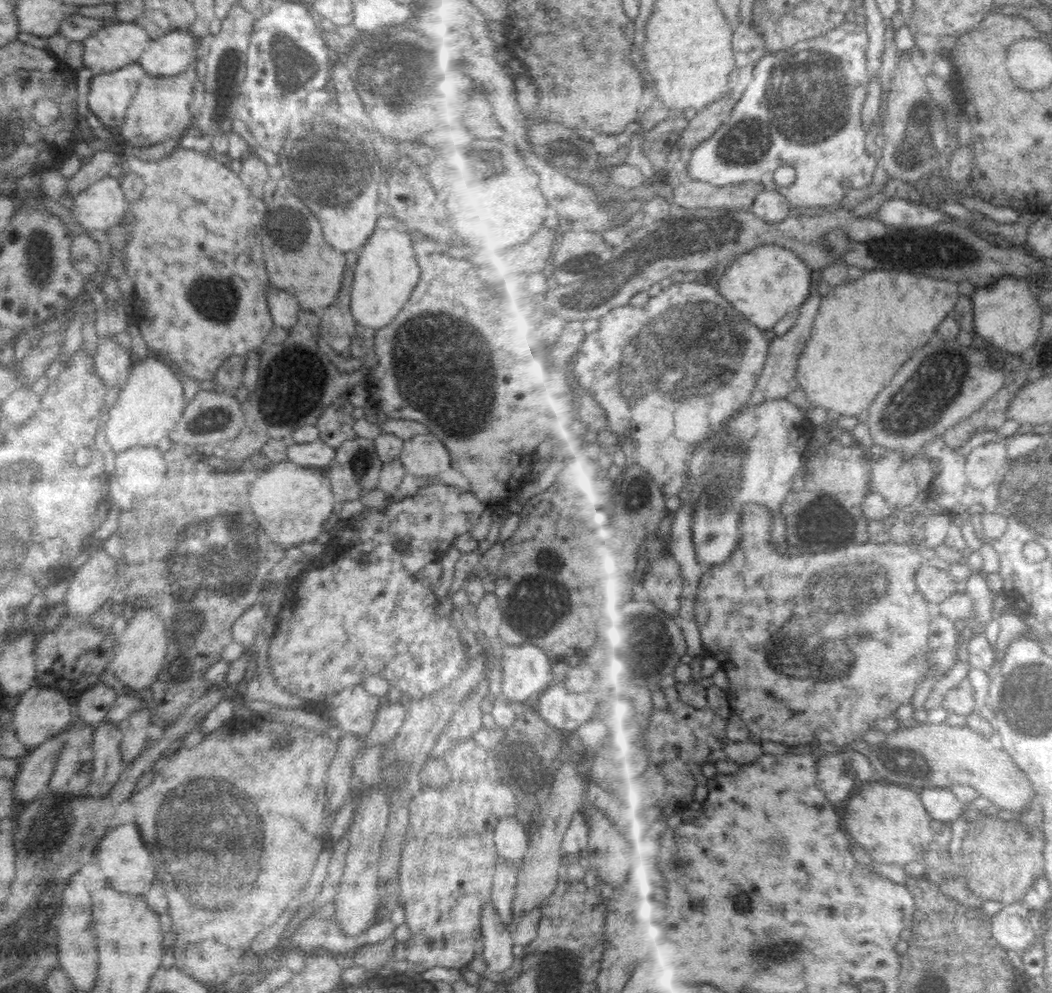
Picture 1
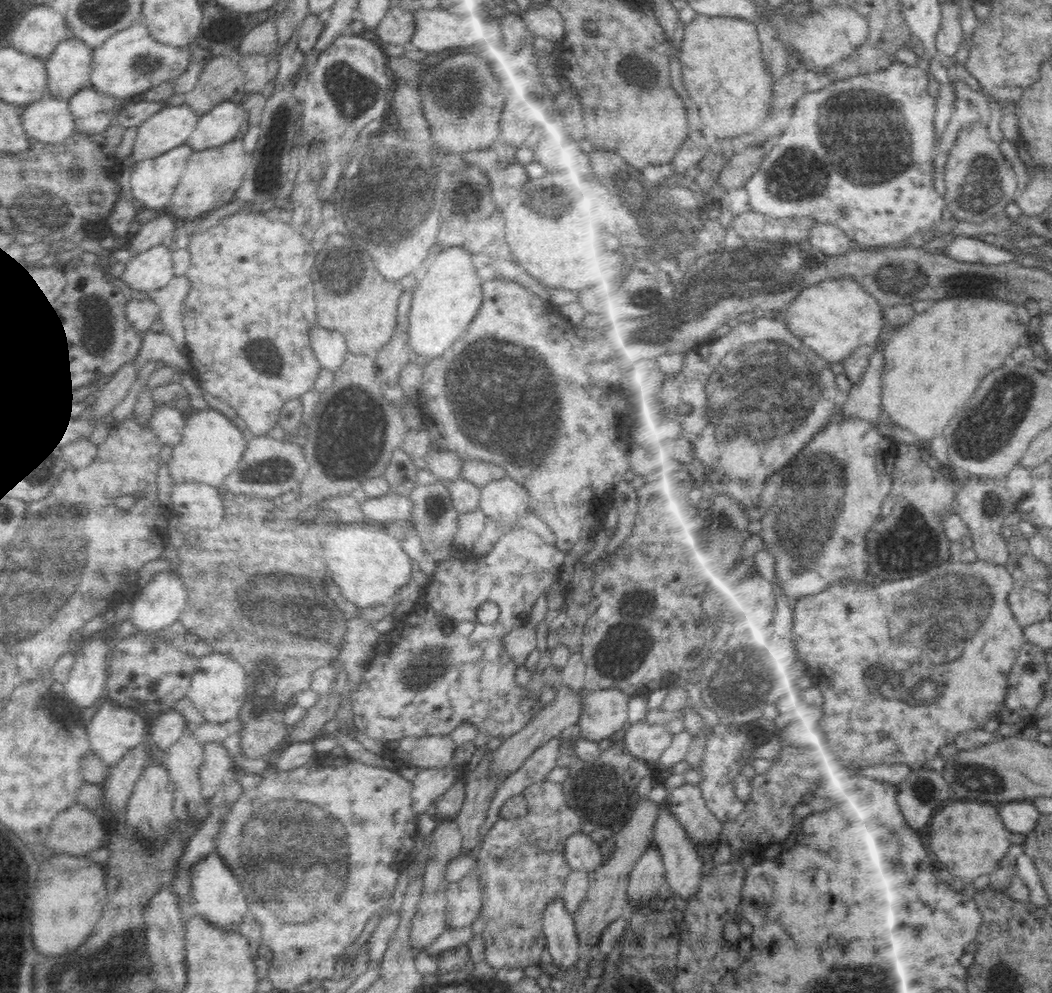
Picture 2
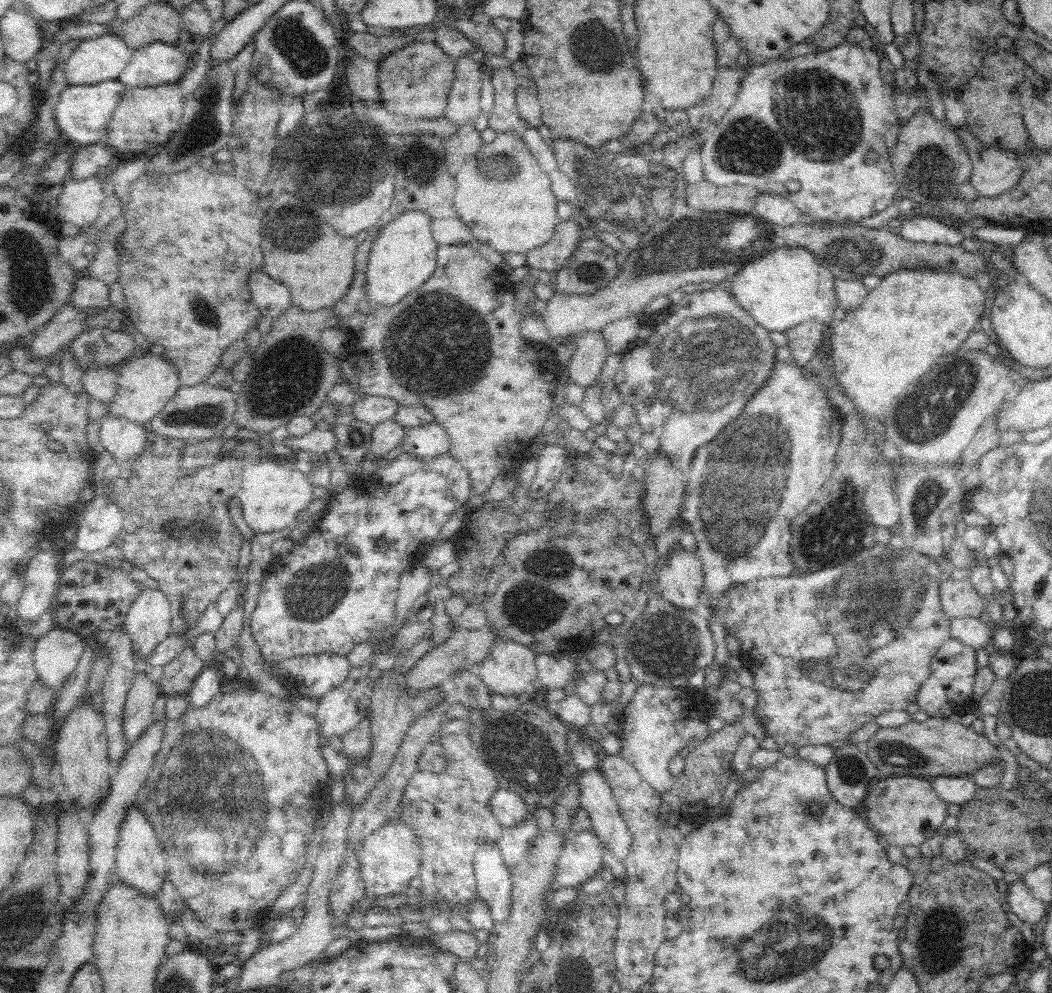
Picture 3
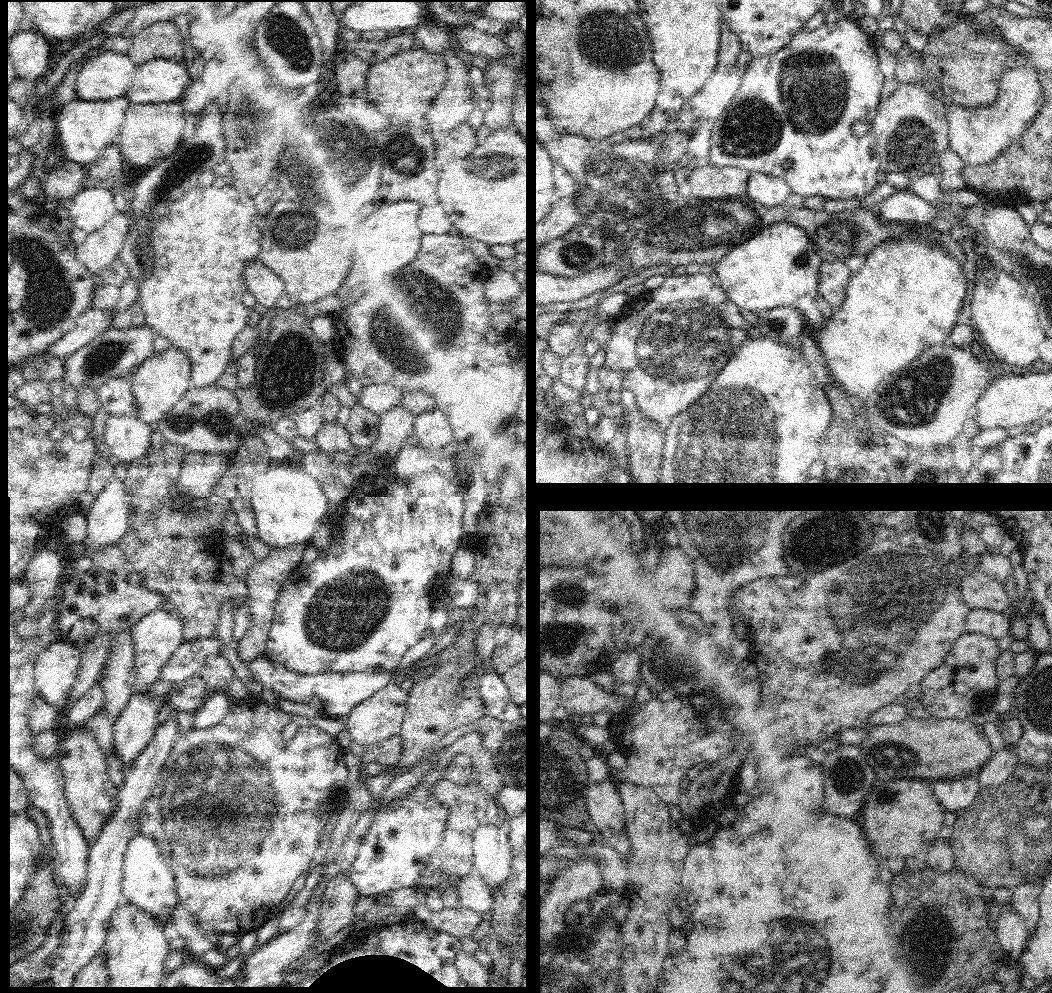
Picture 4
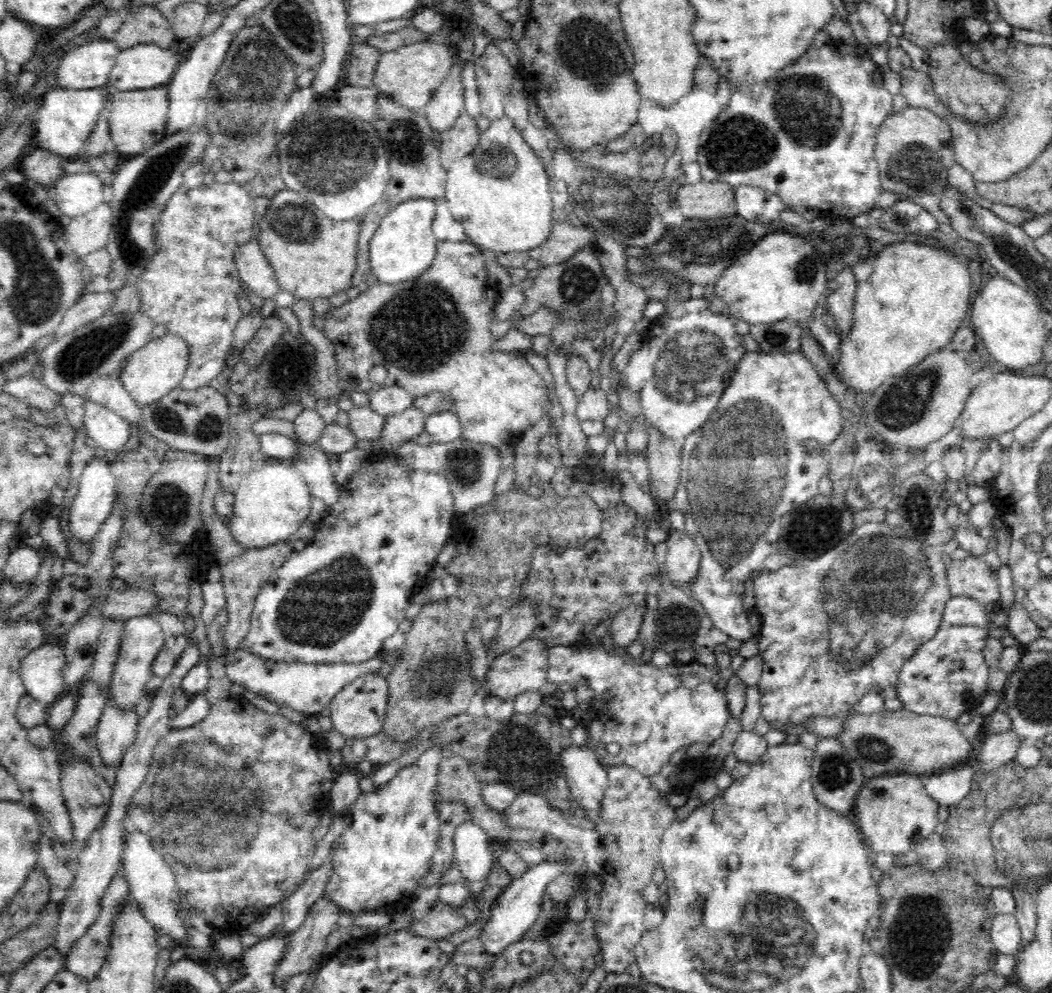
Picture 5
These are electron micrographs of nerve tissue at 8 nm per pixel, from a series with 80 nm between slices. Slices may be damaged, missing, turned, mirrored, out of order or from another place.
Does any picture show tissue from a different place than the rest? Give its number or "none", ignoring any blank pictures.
none

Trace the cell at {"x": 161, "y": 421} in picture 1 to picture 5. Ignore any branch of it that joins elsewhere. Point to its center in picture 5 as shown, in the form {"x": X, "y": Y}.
{"x": 156, "y": 369}

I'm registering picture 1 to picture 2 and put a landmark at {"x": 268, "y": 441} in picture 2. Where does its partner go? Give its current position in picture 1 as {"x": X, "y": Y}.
{"x": 211, "y": 392}

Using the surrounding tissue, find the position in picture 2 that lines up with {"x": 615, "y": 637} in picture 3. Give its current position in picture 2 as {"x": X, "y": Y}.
{"x": 694, "y": 669}

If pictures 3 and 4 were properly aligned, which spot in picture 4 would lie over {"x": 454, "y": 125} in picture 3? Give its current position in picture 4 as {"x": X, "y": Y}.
{"x": 444, "y": 128}

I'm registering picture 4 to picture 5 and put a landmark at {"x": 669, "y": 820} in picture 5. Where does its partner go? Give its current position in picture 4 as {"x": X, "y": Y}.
{"x": 689, "y": 841}

